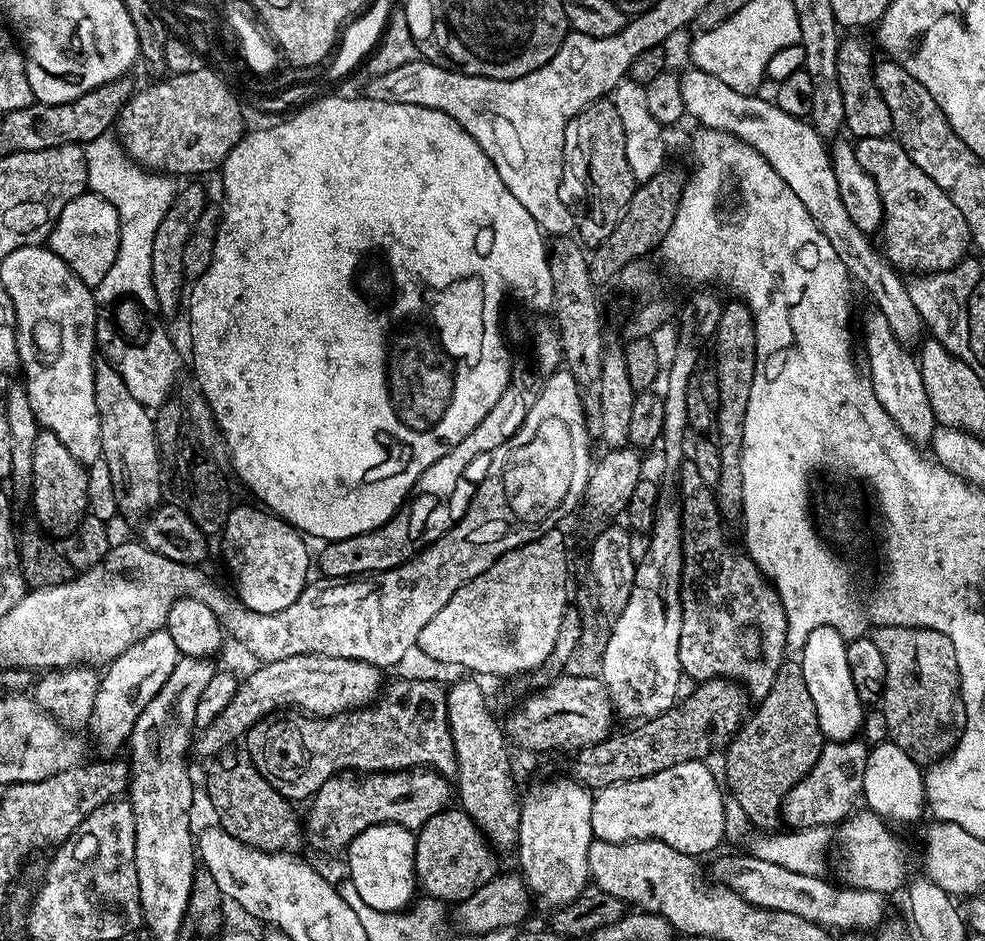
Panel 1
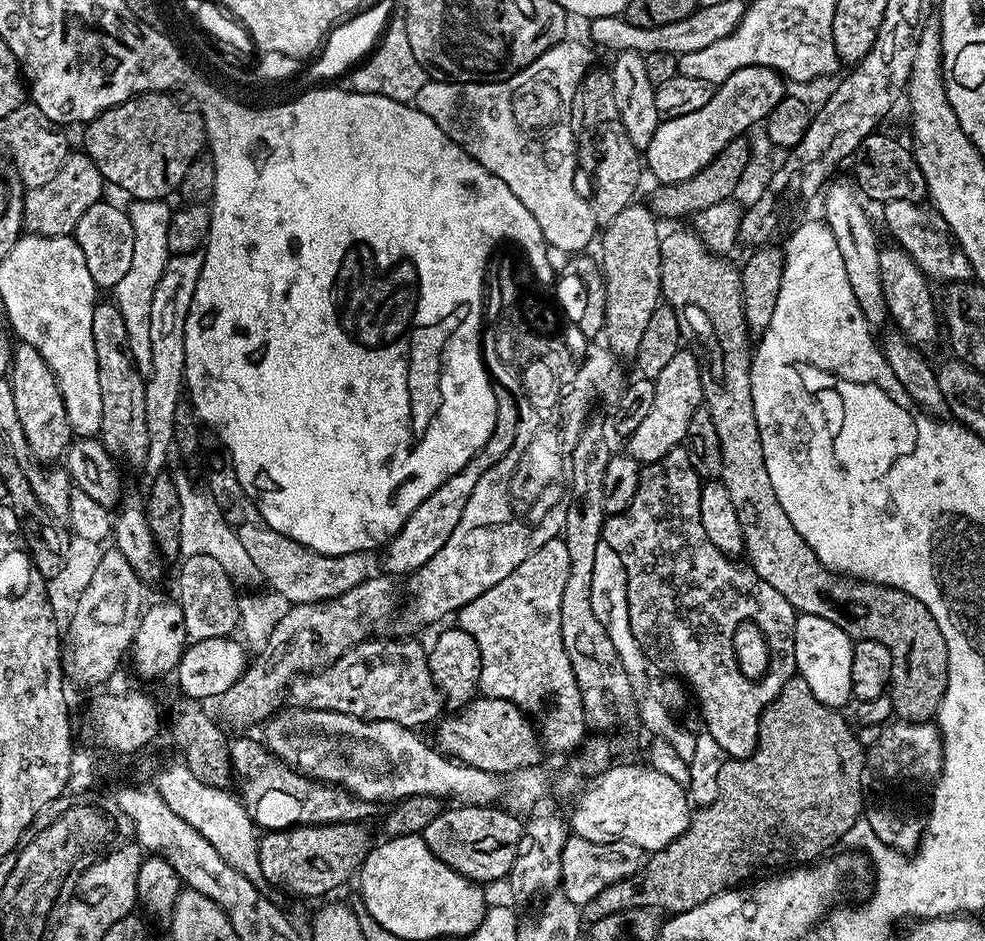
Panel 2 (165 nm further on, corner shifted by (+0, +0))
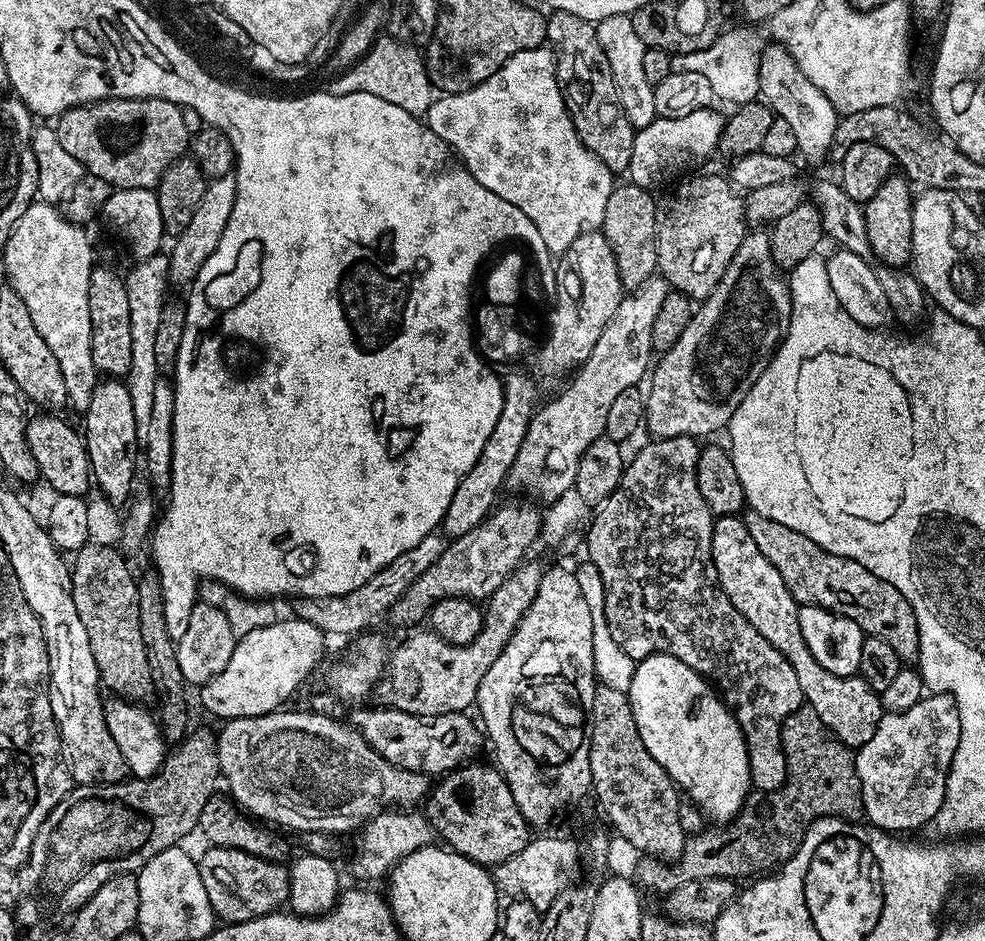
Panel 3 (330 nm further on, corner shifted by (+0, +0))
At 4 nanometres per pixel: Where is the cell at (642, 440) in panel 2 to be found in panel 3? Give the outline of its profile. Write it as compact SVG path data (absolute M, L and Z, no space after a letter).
M764 230L749 231L742 246L738 246L720 285L699 305L686 330L682 330L682 338L678 338L672 349L663 353L651 369L652 389L646 392L644 424L653 432L651 435L655 439L679 436L701 438L719 428L720 431L727 429L734 410L738 410L742 398L752 389L754 373L768 363L783 341L792 316L792 291L788 289L788 280L780 276L783 276L782 270L772 257L769 233Z

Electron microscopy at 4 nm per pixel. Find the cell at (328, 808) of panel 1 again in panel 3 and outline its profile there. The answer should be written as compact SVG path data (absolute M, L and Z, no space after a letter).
M215 846L205 847L205 852L198 856L198 863L200 866L200 873L202 874L202 884L206 886L206 892L210 898L210 904L217 917L221 921L227 922L228 924L241 924L247 920L253 920L255 916L269 916L271 912L283 909L288 902L288 869L283 863L273 862L271 860L263 860L258 858L254 854L246 854L242 850L234 850L233 848L218 848Z

